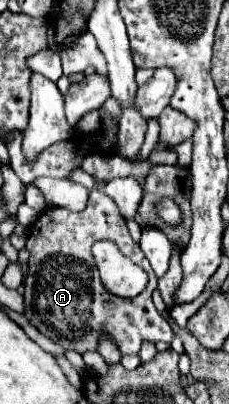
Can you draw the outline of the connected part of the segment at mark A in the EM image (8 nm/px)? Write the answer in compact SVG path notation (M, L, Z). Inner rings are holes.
M96 180L96 188L90 190L88 204L82 212L48 206L30 226L30 234L26 240L30 260L24 282L24 316L46 338L64 346L64 350L76 350L80 354L96 352L100 338L110 338L116 342L122 354L134 356L138 354L144 340L162 340L170 344L174 334L152 302L152 292L158 286L156 274L154 270L150 270L150 262L146 260L144 252L132 242L126 220L118 212L118 206L106 194L102 194L100 186L106 186L106 182ZM98 240L116 242L118 250L124 256L128 256L134 264L142 266L148 272L150 282L142 294L134 298L114 298L114 294L106 294L92 256L92 246Z

